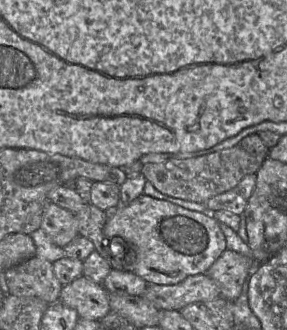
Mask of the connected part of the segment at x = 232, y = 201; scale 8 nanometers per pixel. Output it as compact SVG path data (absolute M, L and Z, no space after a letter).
M248 174L231 190L215 195L206 202L208 212L225 211L242 215L256 185L256 174Z

